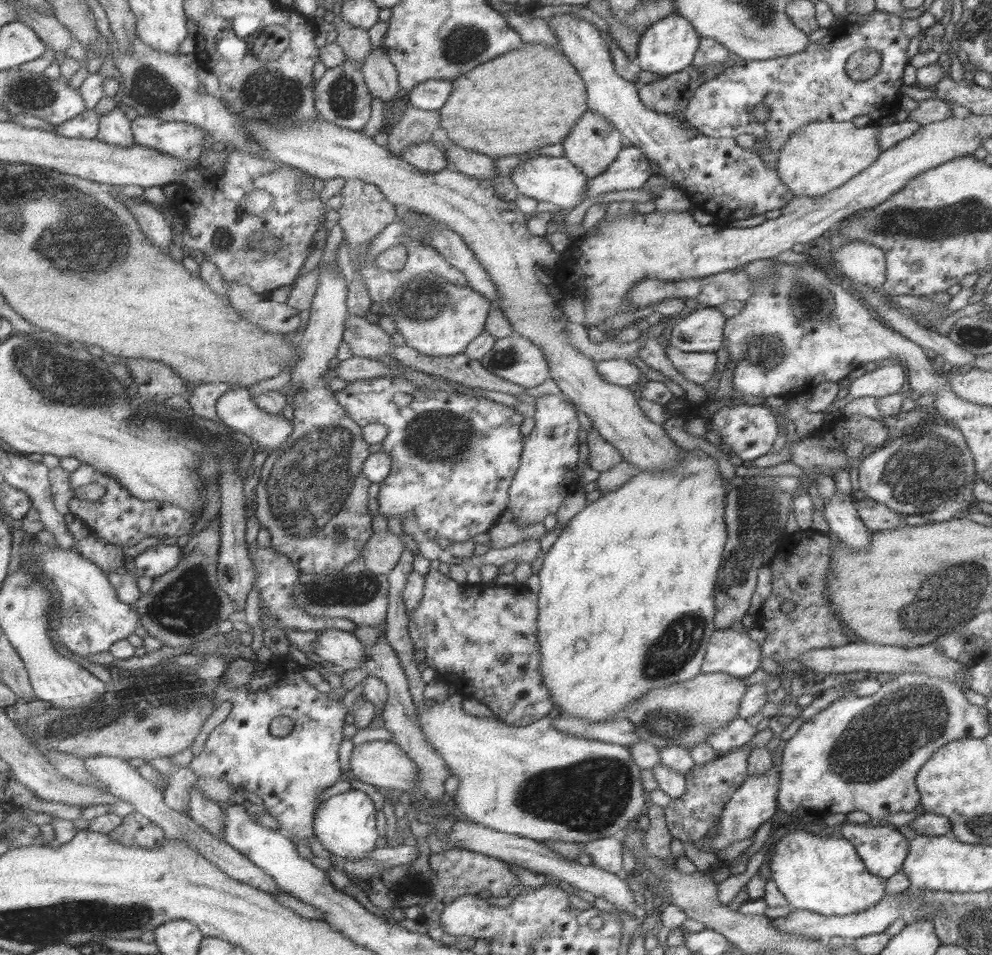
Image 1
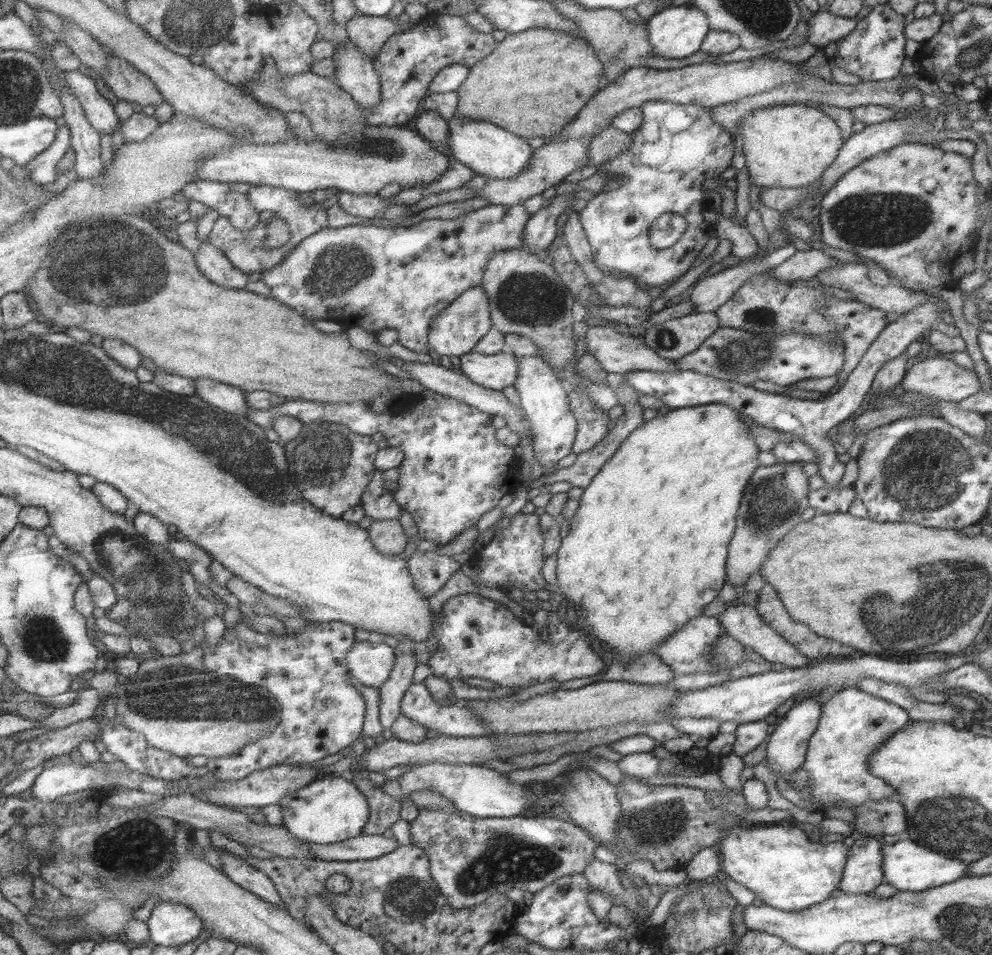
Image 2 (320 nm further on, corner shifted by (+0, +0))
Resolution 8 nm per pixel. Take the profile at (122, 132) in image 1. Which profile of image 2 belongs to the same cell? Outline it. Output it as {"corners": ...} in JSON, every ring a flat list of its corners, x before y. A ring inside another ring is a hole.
{"corners":[[79,70,64,74,68,88,77,97,77,101,85,108,89,122,101,134,112,134,117,130,119,116,115,114,114,105,99,94,99,88,93,78,81,74]]}

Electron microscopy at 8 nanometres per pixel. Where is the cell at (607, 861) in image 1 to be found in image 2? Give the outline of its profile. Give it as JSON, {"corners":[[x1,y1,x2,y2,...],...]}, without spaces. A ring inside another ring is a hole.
{"corners":[[422,808,410,823,410,838,429,855,432,878,447,897,449,906,459,909,475,908,496,892,519,888,535,894,554,880,569,874,581,873,583,867,593,862,593,850,599,844,586,830,557,818,542,817,493,817,475,818,465,812,427,810]]}

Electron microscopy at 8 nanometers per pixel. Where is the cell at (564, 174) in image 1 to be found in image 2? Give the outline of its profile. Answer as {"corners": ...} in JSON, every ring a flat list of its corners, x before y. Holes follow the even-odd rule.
{"corners":[[457,113,450,117,448,122,449,146,447,153,451,156,452,161,458,161,471,169,475,175,507,180,507,178,517,176,523,168,527,168,527,162,533,154,527,140,517,137,491,122,467,120,467,118,461,118]]}

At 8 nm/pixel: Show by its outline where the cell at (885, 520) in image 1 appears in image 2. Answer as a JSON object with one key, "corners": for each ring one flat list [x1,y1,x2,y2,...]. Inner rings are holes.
{"corners":[[823,486,809,492,808,506,817,513,847,513,853,498,855,498,853,486,841,489]]}

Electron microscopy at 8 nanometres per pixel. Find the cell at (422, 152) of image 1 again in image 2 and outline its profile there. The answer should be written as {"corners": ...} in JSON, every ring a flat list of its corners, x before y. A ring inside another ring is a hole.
{"corners":[[349,39,334,52,336,82,342,90,354,96,364,109,375,110,383,102,379,73,373,60,360,46]]}

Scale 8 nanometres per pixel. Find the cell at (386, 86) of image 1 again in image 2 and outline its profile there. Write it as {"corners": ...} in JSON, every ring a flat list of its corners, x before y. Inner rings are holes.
{"corners":[[359,12,346,22,345,27,349,39,357,43,373,60,377,60,384,44,391,37,405,30,411,30,416,24,417,22,404,12,399,24,389,16,369,16]]}

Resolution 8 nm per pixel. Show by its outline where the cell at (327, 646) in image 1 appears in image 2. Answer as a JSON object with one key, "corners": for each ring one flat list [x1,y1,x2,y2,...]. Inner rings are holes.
{"corners":[[357,642,347,658,352,678,361,685,380,689,396,668,396,648,389,644]]}

